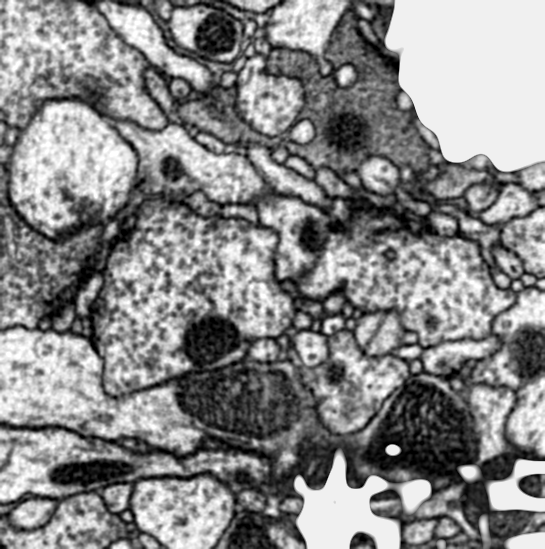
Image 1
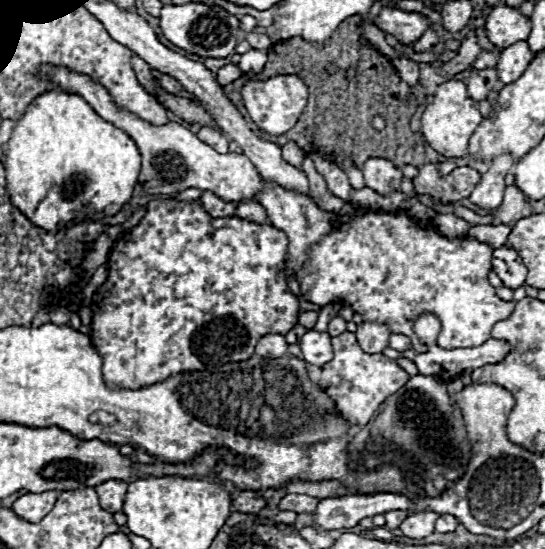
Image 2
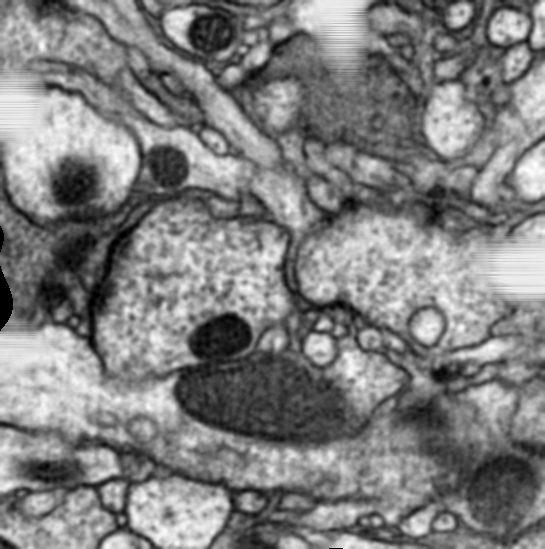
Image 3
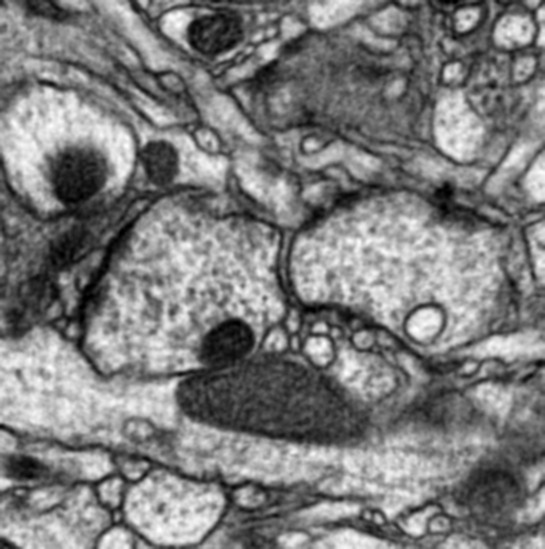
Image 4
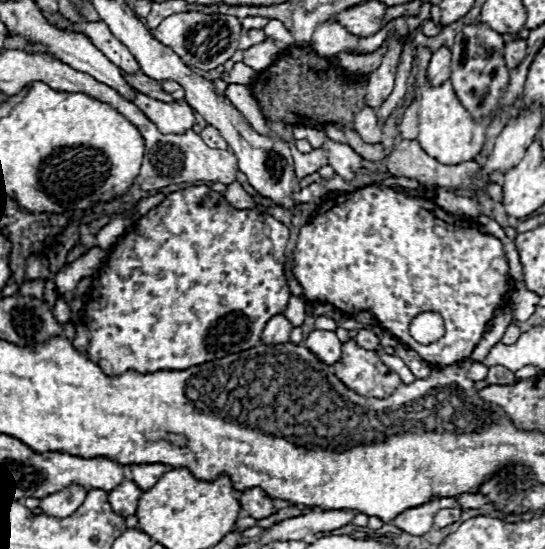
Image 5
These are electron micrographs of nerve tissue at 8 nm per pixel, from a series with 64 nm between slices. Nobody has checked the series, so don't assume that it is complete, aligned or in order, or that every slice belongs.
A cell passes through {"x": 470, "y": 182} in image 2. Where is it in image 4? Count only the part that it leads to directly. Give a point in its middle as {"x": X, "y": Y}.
{"x": 446, "y": 176}

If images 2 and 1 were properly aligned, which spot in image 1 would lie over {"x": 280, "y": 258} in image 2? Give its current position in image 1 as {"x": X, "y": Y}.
{"x": 270, "y": 255}

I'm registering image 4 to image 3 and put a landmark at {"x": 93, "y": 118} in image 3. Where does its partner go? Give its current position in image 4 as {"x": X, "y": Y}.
{"x": 89, "y": 115}

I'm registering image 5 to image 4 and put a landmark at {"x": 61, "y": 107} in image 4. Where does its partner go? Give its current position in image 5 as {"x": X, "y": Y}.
{"x": 64, "y": 114}

